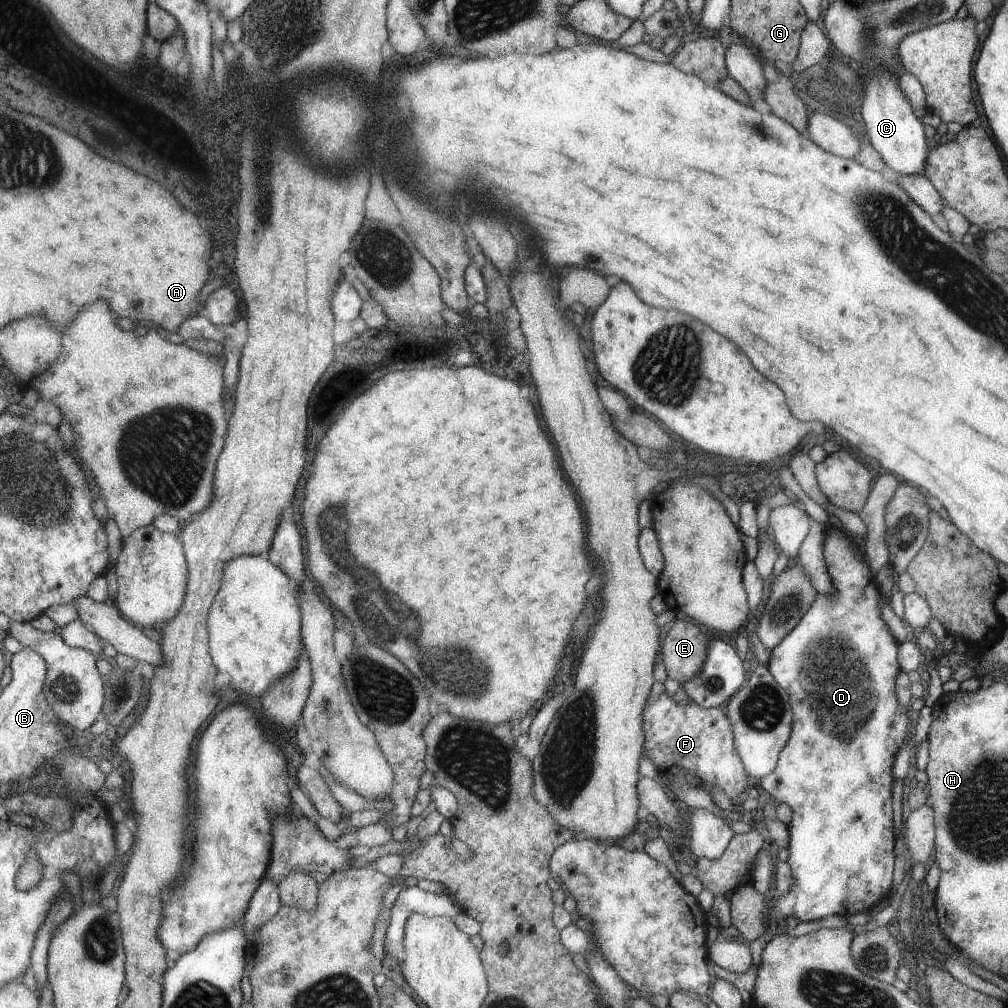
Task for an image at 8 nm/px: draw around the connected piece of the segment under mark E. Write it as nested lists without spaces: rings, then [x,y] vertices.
[[[675,621],[661,644],[661,662],[667,678],[676,681],[679,686],[691,680],[705,664],[709,642],[711,640],[707,640],[695,624]]]

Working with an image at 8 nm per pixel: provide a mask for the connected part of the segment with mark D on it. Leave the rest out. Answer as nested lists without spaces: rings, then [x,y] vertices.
[[[831,520],[825,525],[825,538],[823,538],[823,561],[825,562],[825,570],[831,578],[831,594],[823,596],[817,593],[817,598],[813,600],[811,608],[805,612],[805,615],[800,618],[800,623],[792,629],[792,632],[789,632],[788,635],[781,640],[780,644],[775,646],[769,654],[769,672],[773,672],[773,676],[777,676],[777,684],[781,684],[785,688],[785,692],[789,692],[789,696],[793,696],[793,710],[792,710],[792,737],[788,740],[788,743],[785,744],[784,749],[780,752],[779,762],[776,764],[776,768],[766,775],[763,779],[759,779],[757,782],[760,784],[760,788],[769,794],[770,797],[773,797],[776,803],[787,804],[791,810],[791,820],[789,824],[786,825],[787,832],[789,833],[789,842],[787,842],[787,851],[789,855],[787,856],[786,864],[789,866],[789,874],[791,874],[791,884],[789,884],[789,890],[787,894],[781,894],[781,896],[775,896],[775,898],[770,898],[773,900],[773,922],[779,922],[779,920],[785,919],[789,916],[795,916],[801,922],[809,922],[811,920],[823,919],[825,916],[829,915],[839,915],[842,918],[848,916],[849,914],[855,914],[855,912],[864,912],[869,911],[879,900],[885,899],[885,896],[888,896],[889,888],[891,888],[891,870],[893,870],[893,828],[891,828],[891,766],[893,766],[893,756],[900,750],[902,747],[901,742],[907,734],[907,714],[905,714],[905,707],[899,706],[897,704],[897,698],[895,698],[895,676],[899,672],[899,666],[897,666],[897,646],[893,642],[893,636],[889,632],[889,628],[885,626],[885,622],[881,620],[881,612],[879,612],[879,592],[875,588],[875,580],[871,578],[871,572],[869,572],[868,564],[865,564],[863,560],[863,555],[855,546],[851,546],[851,540],[845,538],[844,532],[840,525],[838,525],[834,520]]]

